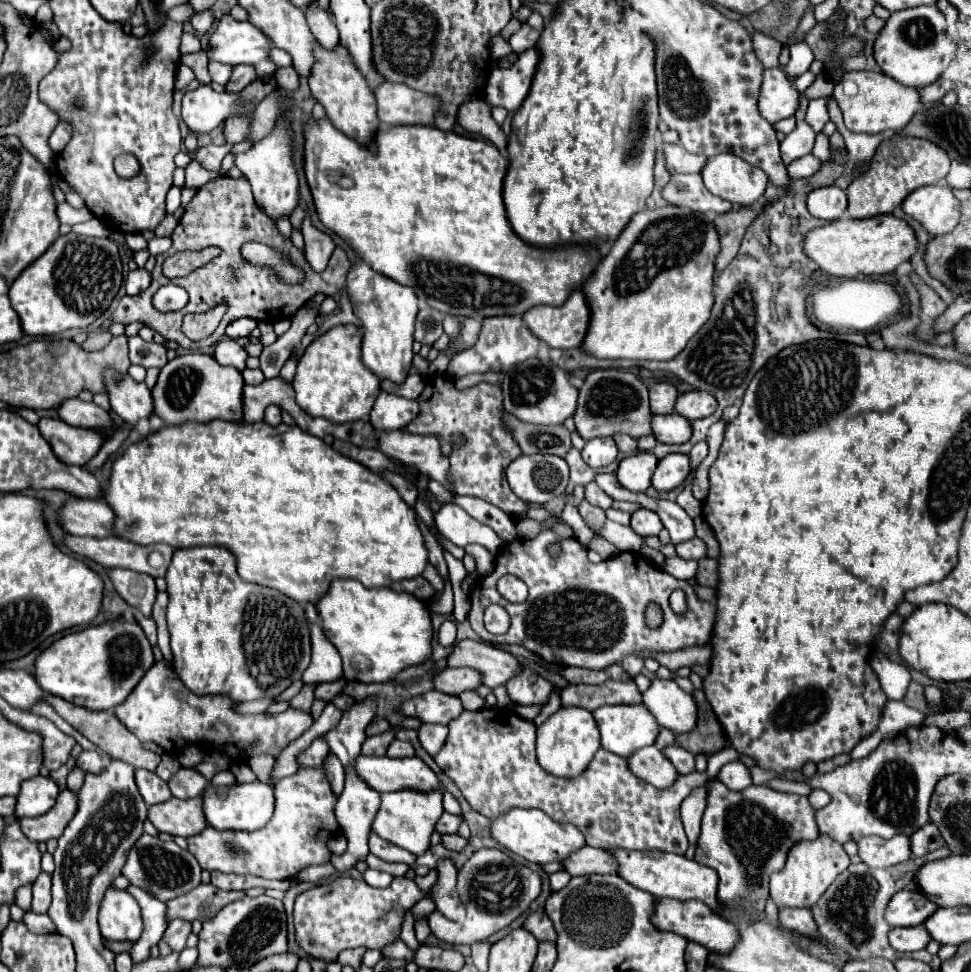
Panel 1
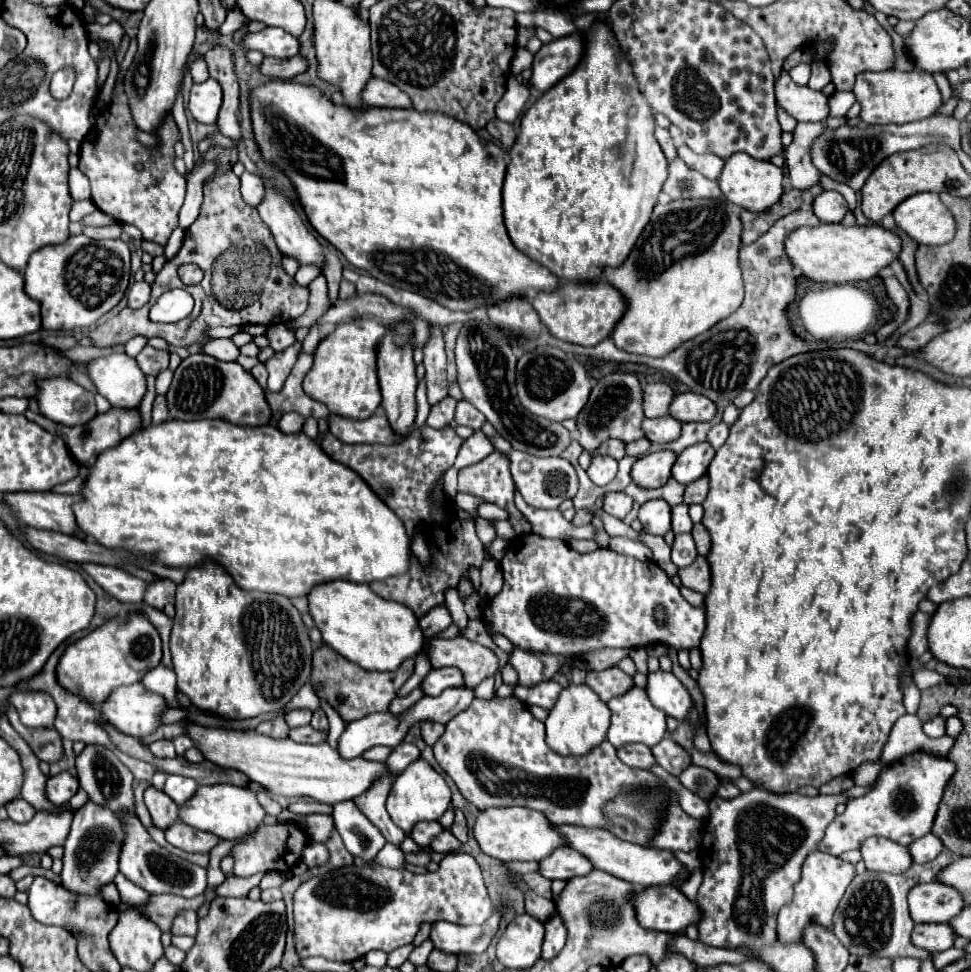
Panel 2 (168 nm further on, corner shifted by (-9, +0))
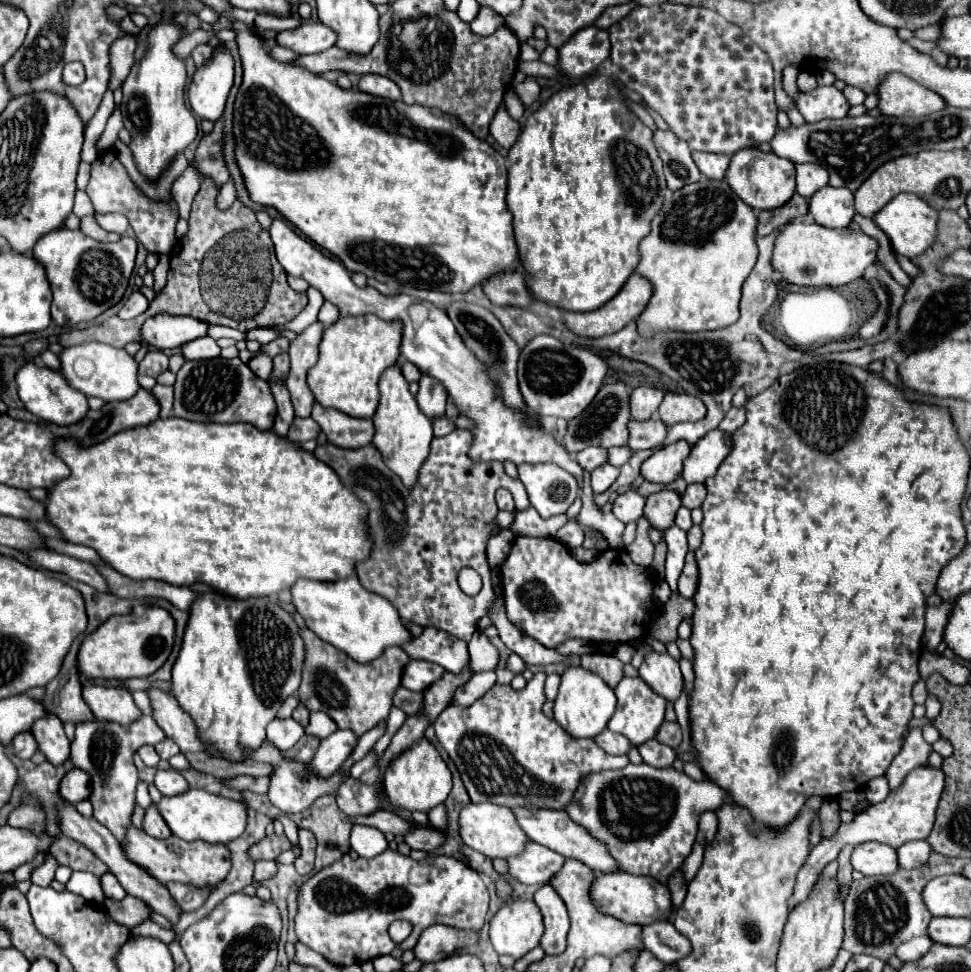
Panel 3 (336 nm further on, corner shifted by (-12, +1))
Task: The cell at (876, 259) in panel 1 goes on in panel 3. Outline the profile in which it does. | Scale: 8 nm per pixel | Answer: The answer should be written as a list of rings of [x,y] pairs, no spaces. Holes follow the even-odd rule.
[[[792,221],[778,233],[770,263],[772,269],[792,285],[842,287],[862,277],[864,269],[876,261],[876,251],[878,243],[862,231],[824,229],[818,223]]]

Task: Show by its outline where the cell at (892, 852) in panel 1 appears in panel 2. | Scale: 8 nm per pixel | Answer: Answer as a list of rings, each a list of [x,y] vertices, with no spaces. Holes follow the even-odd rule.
[[[867,838],[861,846],[861,854],[863,854],[863,862],[867,864],[867,870],[873,872],[901,874],[913,864],[909,856],[909,848],[891,842],[889,838]]]

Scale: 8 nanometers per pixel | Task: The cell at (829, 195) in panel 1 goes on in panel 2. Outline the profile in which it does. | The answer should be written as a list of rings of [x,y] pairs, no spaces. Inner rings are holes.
[[[823,190],[813,202],[813,212],[821,222],[841,222],[847,210],[845,198],[833,190]]]

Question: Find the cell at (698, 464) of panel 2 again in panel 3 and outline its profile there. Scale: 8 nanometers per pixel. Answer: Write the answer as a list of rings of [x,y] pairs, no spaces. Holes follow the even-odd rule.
[[[720,429],[708,431],[696,443],[684,463],[682,477],[686,483],[704,483],[708,477],[712,477],[718,469],[718,465],[726,459],[730,451],[730,437],[724,435]]]

